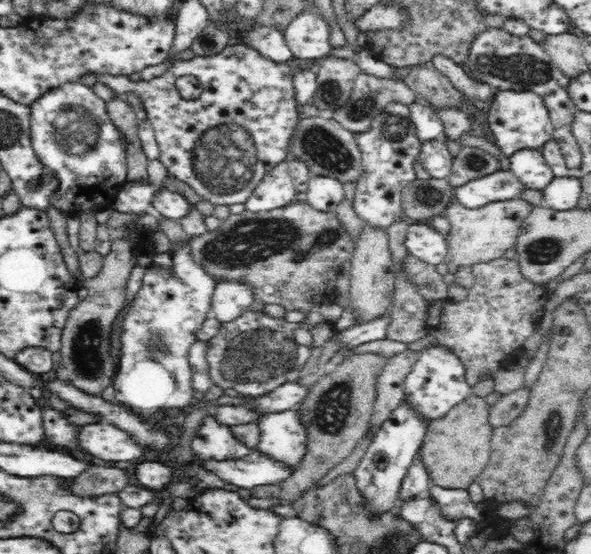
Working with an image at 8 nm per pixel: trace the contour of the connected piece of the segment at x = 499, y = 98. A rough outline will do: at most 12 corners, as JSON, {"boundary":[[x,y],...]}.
{"boundary":[[495,90],[484,123],[504,155],[538,150],[555,128],[532,90]]}

